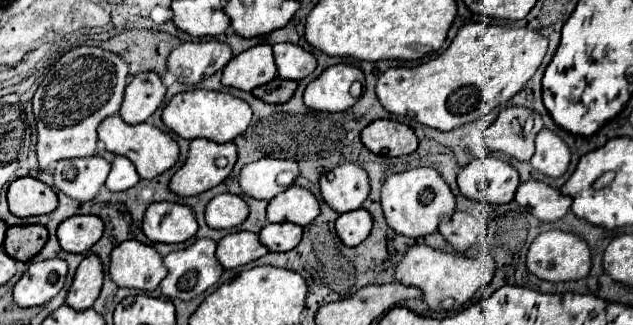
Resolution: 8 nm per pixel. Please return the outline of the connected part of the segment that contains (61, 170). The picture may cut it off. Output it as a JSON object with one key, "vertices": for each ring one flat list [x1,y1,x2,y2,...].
{"vertices":[[99,155,83,159,61,159,55,167,55,185,77,201,91,201,103,187,111,163]]}

